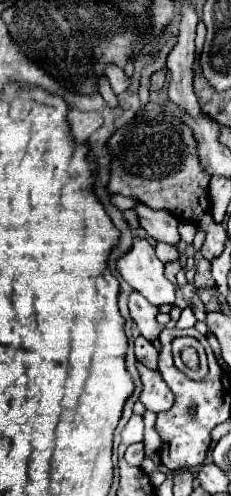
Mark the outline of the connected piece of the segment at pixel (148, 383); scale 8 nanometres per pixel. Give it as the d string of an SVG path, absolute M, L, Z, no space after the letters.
M137 363L137 369L139 369L141 381L143 381L141 403L153 413L163 413L163 411L171 409L173 407L173 391L167 387L161 373L151 371L141 363Z

